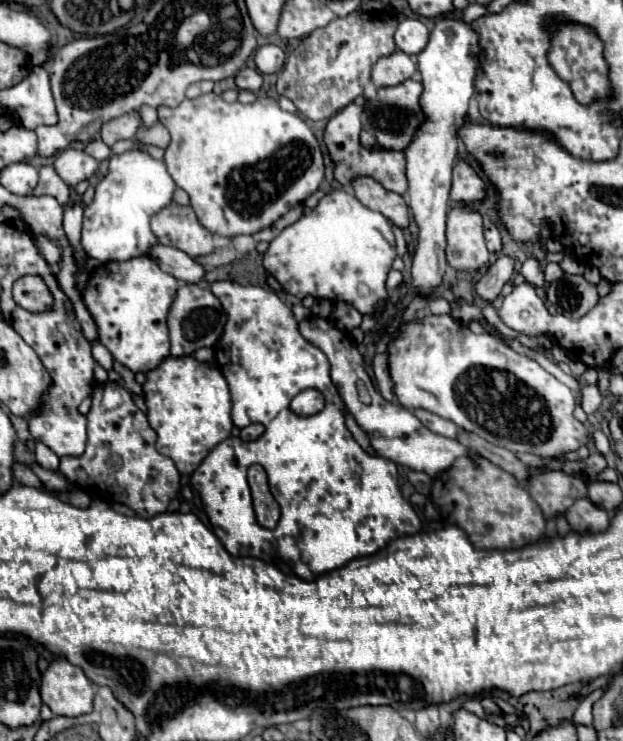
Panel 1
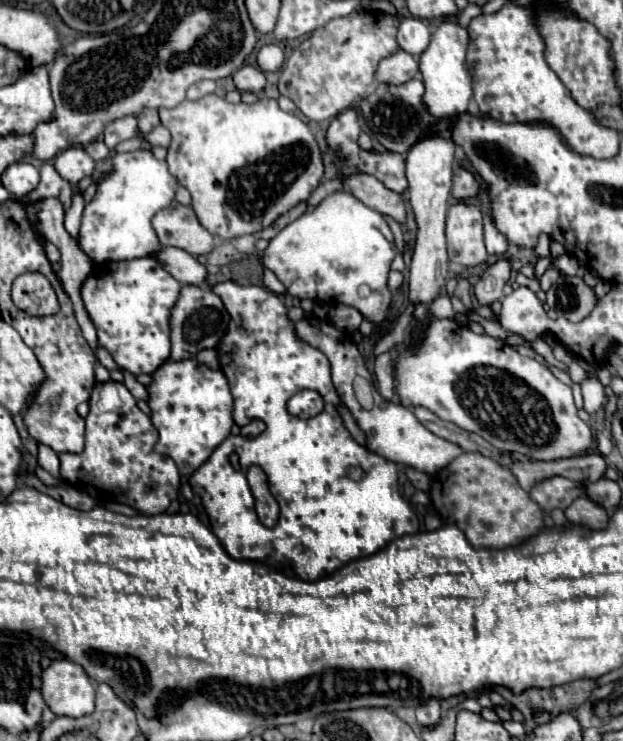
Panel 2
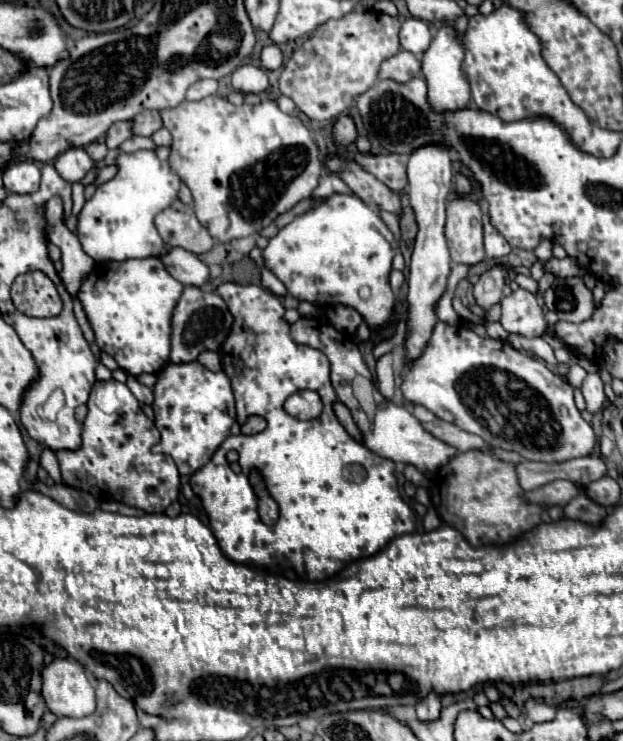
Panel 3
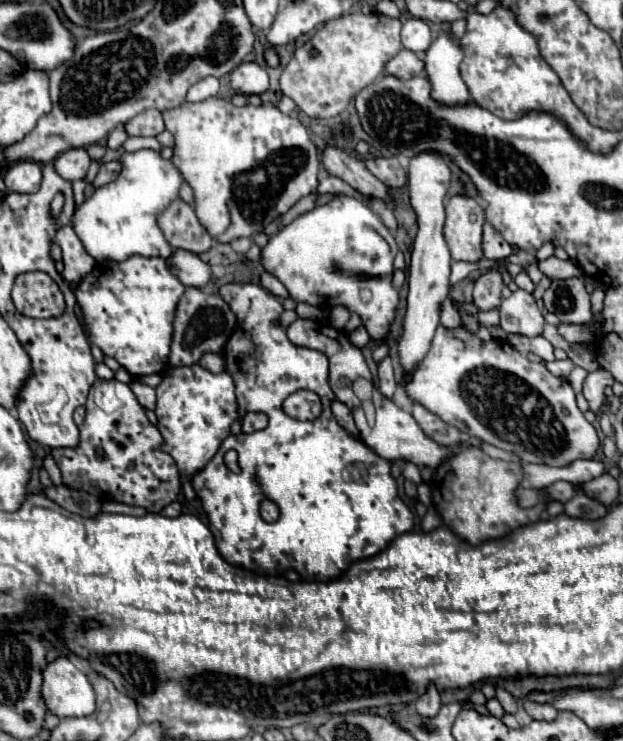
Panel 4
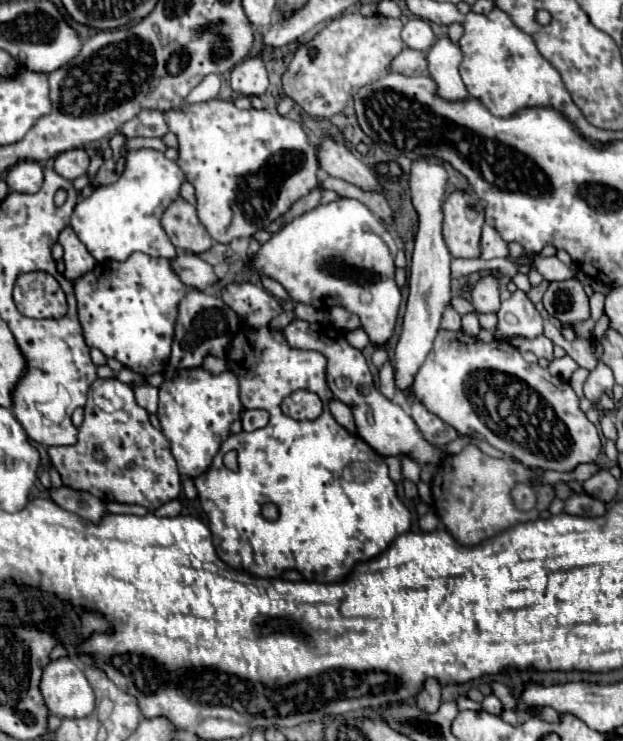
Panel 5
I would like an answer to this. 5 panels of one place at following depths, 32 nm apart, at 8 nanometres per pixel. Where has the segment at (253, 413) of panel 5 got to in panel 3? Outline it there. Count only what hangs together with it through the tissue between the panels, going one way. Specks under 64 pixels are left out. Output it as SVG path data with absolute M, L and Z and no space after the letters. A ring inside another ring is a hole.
M250 416L244 424L242 424L242 434L258 434L266 428L266 420L260 416Z

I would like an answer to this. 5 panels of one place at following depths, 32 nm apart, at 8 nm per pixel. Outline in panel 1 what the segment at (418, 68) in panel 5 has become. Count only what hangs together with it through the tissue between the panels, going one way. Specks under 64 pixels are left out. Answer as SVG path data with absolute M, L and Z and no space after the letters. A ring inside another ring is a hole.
M396 50L394 54L380 58L372 66L372 82L376 88L396 86L396 84L408 80L414 72L416 72L416 62L412 62L412 58L408 54Z

